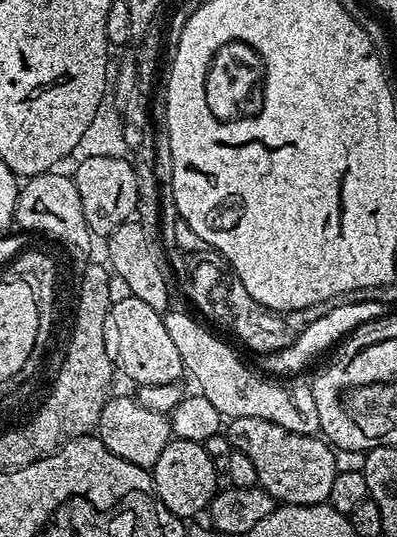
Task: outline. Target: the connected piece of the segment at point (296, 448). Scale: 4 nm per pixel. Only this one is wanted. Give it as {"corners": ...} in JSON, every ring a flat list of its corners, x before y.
{"corners":[[231,417,225,422,224,434,233,452,245,455,256,467,257,488,268,491,282,505,325,505,340,464,335,450,321,436,300,435,268,423,268,419]]}

